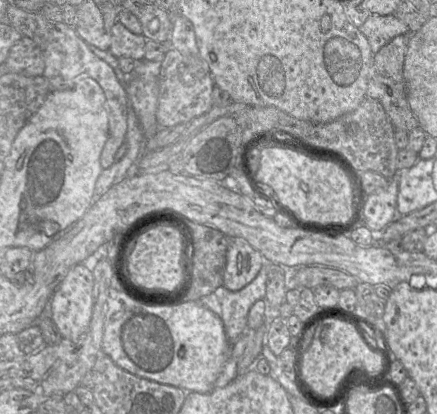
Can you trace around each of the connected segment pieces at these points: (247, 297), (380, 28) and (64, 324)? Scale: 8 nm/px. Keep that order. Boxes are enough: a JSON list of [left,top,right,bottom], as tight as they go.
[[199,263,268,345],[359,14,411,54],[52,263,94,340]]

